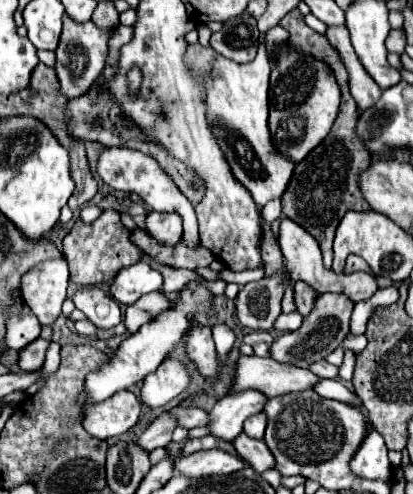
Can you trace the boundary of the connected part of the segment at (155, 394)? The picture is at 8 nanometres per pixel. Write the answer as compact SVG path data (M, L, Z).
M167 358L157 368L157 372L143 380L141 400L151 408L159 408L177 398L181 392L185 392L189 384L191 384L189 368L177 358Z

